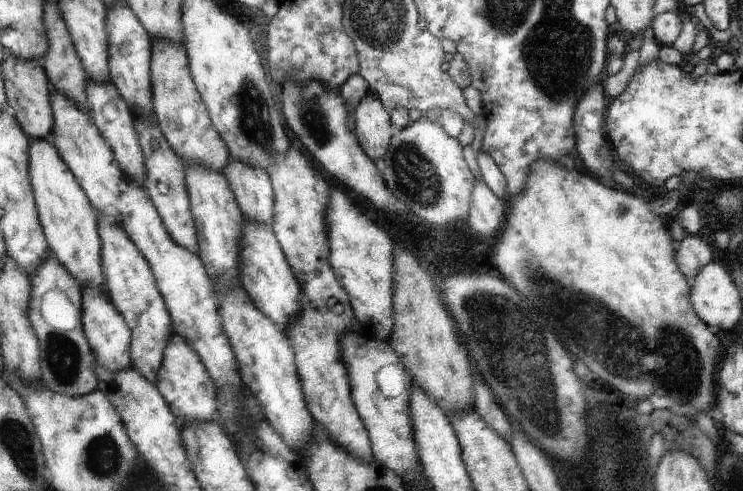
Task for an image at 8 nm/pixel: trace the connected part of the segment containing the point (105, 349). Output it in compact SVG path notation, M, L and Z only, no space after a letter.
M85 288L84 292L84 329L92 346L96 362L109 369L121 369L130 367L132 363L132 332L125 323L121 312L112 301L104 289Z

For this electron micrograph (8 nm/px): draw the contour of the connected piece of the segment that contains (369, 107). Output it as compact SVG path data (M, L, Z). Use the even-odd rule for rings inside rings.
M370 92L362 97L356 105L354 114L354 131L366 154L378 164L392 142L392 126L388 111L382 108L380 98Z

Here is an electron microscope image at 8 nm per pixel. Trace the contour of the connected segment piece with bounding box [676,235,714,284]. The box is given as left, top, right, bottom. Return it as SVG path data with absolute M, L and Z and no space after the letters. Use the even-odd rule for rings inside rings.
M688 235L678 242L677 264L682 274L687 276L689 283L694 282L694 277L701 268L712 262L712 250L702 242L698 235Z

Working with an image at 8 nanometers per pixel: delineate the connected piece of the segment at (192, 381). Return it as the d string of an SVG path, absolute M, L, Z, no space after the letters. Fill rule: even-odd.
M176 330L169 336L169 342L165 346L165 354L161 367L157 372L155 384L170 408L178 413L182 423L203 423L214 418L218 408L218 388L207 371L203 360L199 357L195 348L187 343L184 337L178 335Z

